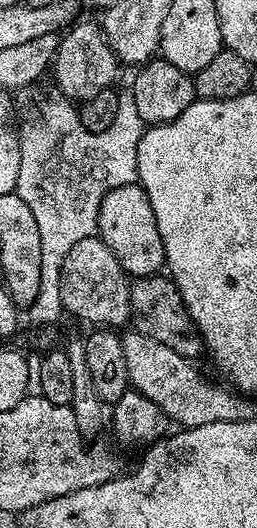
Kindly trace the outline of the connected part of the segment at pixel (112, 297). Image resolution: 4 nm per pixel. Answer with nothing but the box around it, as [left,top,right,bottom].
[61,236,131,328]

